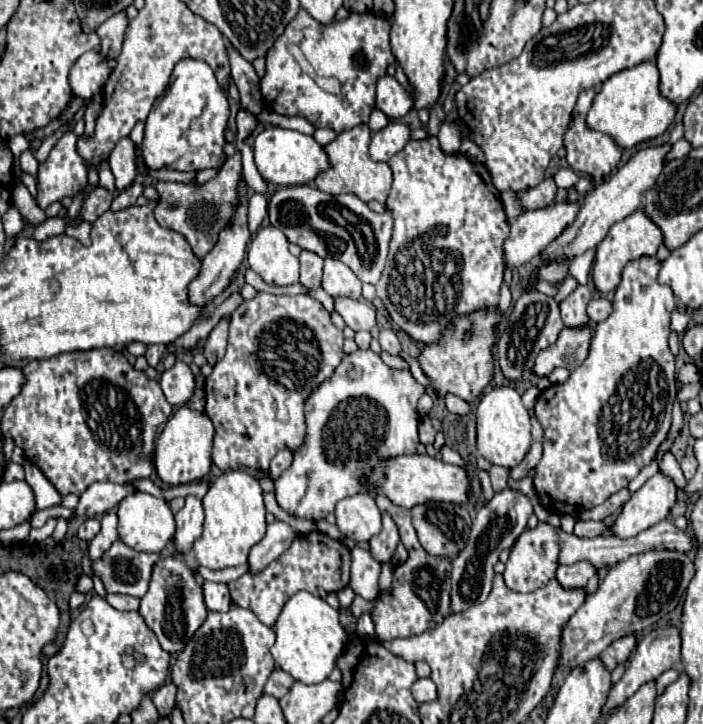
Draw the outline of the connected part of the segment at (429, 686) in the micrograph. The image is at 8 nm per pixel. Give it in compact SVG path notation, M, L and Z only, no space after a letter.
M419 678L413 686L411 686L411 694L413 698L423 704L423 702L431 702L437 698L437 692L435 692L435 684L431 678Z

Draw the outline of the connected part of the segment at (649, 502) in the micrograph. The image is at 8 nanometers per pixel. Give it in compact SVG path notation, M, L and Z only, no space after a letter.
M657 472L623 504L613 534L619 538L631 538L649 526L655 526L667 518L673 502L677 502L675 482L667 474Z

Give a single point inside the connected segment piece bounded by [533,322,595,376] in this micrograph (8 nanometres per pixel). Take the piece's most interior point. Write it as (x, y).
(572, 346)

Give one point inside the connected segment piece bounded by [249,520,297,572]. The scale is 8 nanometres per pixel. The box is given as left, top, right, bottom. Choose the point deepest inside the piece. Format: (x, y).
(279, 536)

